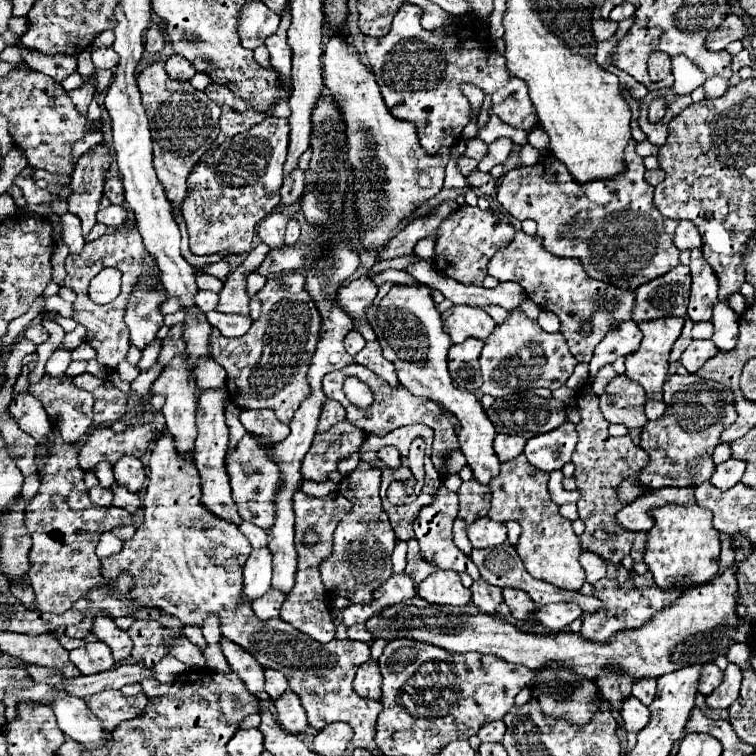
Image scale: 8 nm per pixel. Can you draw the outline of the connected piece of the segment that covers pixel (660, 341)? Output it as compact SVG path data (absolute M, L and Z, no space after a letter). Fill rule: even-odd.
M666 317L666 319L638 323L644 339L642 339L638 351L634 351L632 355L626 357L626 373L624 375L628 379L640 383L644 387L648 399L662 401L662 387L668 379L668 367L670 367L670 349L682 331L682 325L684 325L684 317Z

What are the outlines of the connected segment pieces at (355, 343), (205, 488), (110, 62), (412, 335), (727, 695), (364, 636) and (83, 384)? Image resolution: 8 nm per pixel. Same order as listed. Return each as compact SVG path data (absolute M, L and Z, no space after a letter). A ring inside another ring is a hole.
M352 329L348 335L346 335L346 339L344 339L344 347L346 347L346 351L354 357L360 349L364 349L364 345L366 345L366 341L364 341L364 337L356 331L356 329Z
M204 389L198 395L198 411L196 411L196 427L198 427L198 437L196 437L196 449L194 449L194 459L196 467L200 471L202 479L202 503L218 517L240 525L242 519L236 511L236 503L232 501L230 495L230 479L226 473L224 457L226 457L226 447L228 447L228 427L224 423L224 409L228 405L228 395L226 389Z
M112 47L94 51L92 53L92 61L94 61L96 69L112 69L112 67L118 65L118 59L116 59L116 53L112 51Z
M422 283L392 285L392 289L382 297L378 307L368 307L366 317L382 345L384 357L394 363L402 387L406 387L416 397L436 401L442 409L448 409L460 421L460 449L468 461L468 467L474 473L474 479L482 485L488 485L494 477L500 475L500 461L494 453L496 431L490 419L486 417L480 401L472 393L452 385L446 365L446 353L452 341L442 329L440 313L432 301L430 287Z
M730 663L724 671L724 681L720 683L720 687L716 687L716 691L712 691L706 697L706 705L712 709L724 709L730 707L734 703L734 699L738 697L740 691L740 681L742 681L742 673L740 667Z
M352 625L348 629L348 637L350 639L356 639L356 641L364 641L364 643L370 643L372 641L372 635L368 635L368 631L364 629L364 625Z
M82 373L82 375L74 377L72 383L74 383L76 387L80 387L80 389L90 391L92 395L94 395L94 391L98 391L98 385L114 385L112 381L108 381L108 379L98 379L98 377L90 375L90 373Z

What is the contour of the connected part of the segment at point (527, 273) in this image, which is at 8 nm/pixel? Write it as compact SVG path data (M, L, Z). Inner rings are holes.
M522 229L516 231L510 245L498 249L488 263L488 275L498 281L516 281L524 287L528 297L542 309L548 309L560 317L560 333L566 337L570 353L588 363L592 359L594 347L618 327L622 321L632 319L632 309L636 303L636 291L628 291L604 281L592 279L580 261L560 259L542 249L542 243L534 235L526 235ZM590 321L590 333L582 331L582 325Z

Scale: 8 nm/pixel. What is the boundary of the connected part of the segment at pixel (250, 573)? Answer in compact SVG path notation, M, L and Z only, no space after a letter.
M258 547L250 553L244 565L244 595L248 601L264 595L270 589L272 579L272 551L270 547Z

